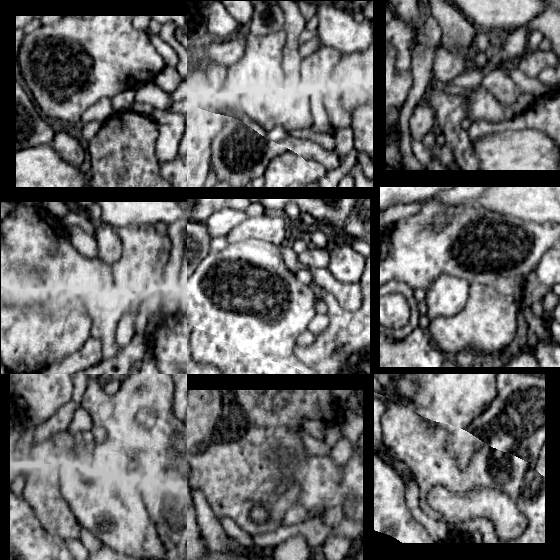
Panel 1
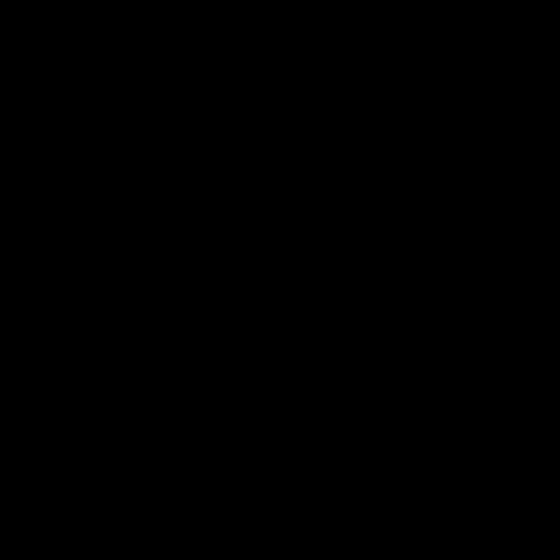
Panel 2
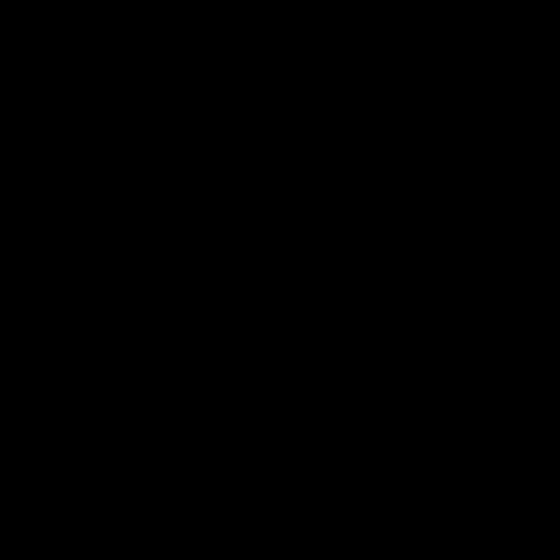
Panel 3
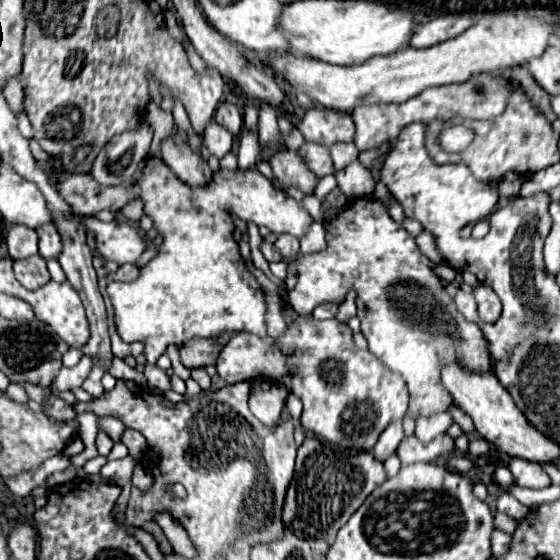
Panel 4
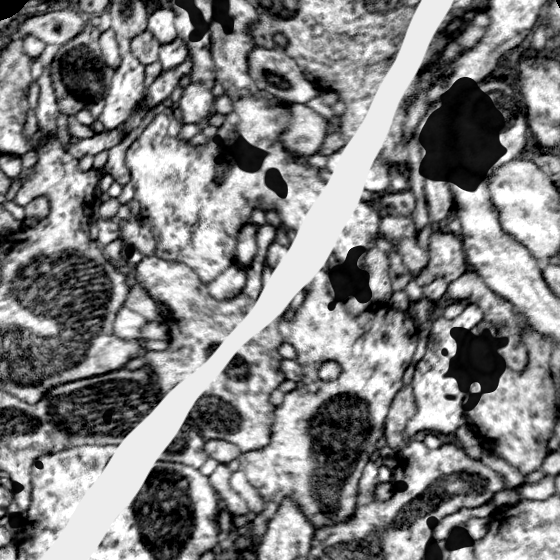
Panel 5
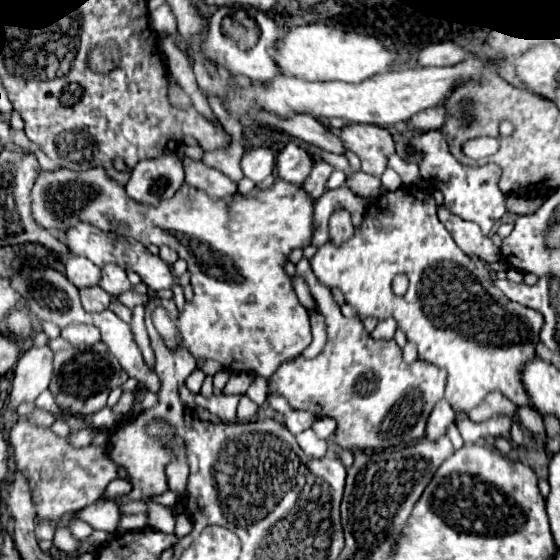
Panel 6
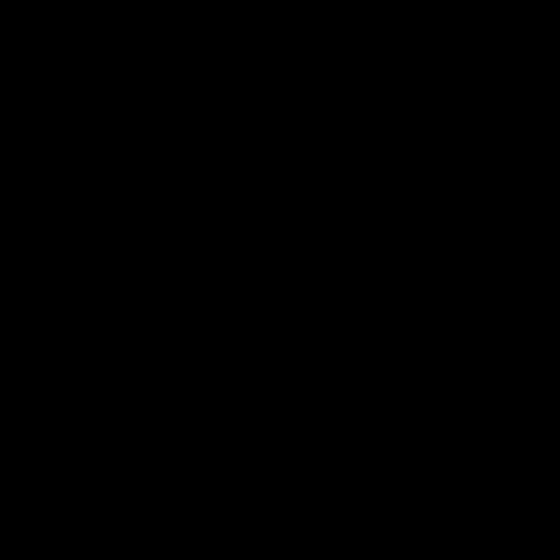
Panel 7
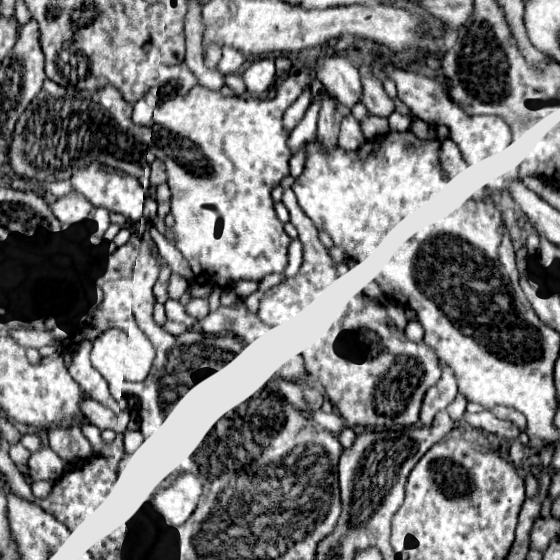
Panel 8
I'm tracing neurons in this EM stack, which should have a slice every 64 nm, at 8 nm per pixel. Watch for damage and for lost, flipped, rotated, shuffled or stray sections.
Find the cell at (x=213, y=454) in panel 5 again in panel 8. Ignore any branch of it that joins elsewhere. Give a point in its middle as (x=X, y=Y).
(x=437, y=400)

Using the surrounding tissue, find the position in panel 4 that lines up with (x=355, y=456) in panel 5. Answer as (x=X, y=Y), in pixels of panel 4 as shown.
(x=445, y=305)

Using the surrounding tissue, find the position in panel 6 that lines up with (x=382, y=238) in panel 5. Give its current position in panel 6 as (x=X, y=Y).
(x=316, y=186)

